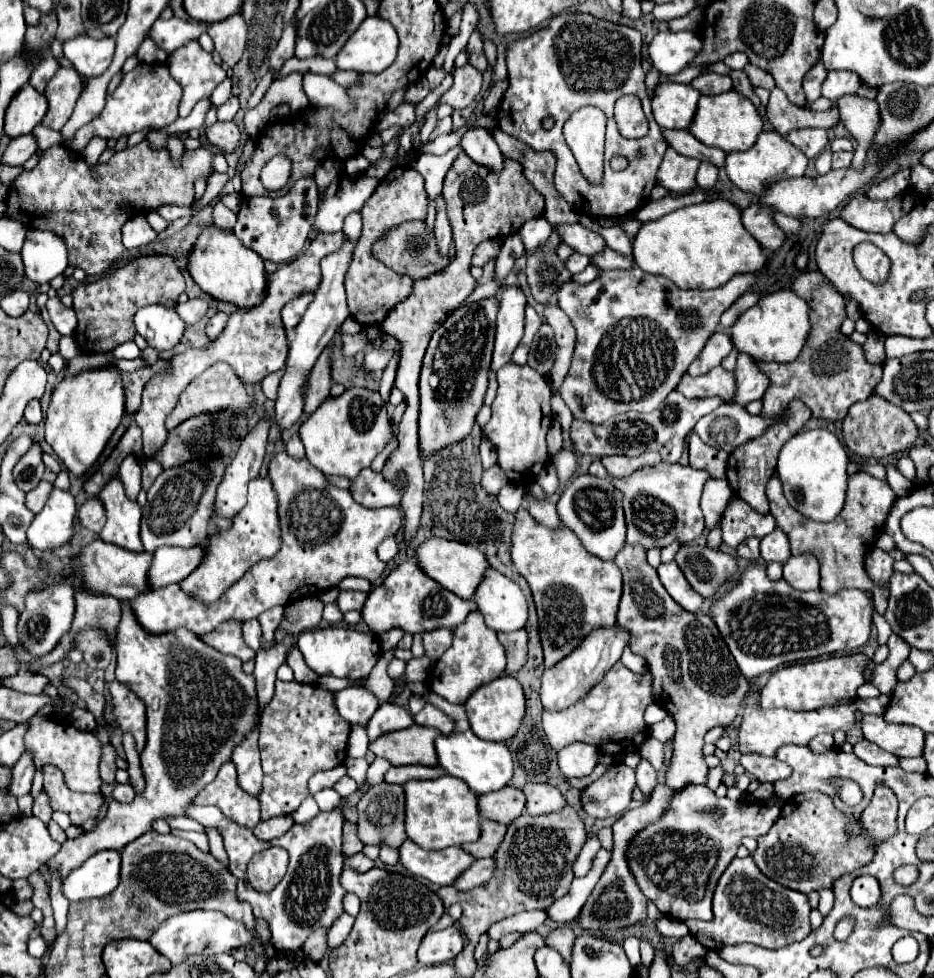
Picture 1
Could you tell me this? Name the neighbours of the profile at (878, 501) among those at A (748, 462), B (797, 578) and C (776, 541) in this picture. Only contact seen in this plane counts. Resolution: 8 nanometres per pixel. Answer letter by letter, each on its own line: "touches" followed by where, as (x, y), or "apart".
A: touches (766, 494)
B: touches (819, 563)
C: touches (787, 538)

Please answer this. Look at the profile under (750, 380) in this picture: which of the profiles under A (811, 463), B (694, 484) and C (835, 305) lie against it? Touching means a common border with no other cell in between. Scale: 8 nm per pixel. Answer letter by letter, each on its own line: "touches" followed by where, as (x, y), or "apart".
A: apart
B: apart
C: touches (768, 379)

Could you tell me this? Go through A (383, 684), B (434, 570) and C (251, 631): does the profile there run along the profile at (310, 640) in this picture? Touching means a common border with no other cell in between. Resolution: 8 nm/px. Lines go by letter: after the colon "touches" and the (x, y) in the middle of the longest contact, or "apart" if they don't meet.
A: touches (375, 663)
B: apart
C: apart

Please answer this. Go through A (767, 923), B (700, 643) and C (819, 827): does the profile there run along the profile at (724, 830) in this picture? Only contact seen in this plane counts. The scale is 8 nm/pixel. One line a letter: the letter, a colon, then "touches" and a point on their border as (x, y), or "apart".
A: touches (712, 896)
B: touches (692, 783)
C: touches (772, 825)

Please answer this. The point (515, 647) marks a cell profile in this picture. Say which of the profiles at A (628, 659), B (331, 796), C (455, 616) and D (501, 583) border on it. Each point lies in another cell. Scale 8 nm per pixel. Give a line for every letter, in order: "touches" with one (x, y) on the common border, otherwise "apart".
A: apart
B: apart
C: apart
D: touches (510, 631)

